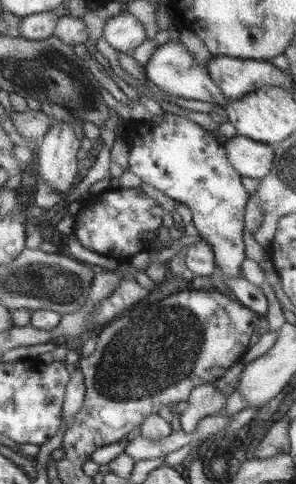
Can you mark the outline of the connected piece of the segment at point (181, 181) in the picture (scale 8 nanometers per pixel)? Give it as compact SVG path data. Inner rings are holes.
M162 111L162 121L164 123L160 124L145 122L148 129L140 129L140 123L136 123L136 131L130 131L130 141L134 143L130 151L128 170L136 174L143 183L153 186L190 208L193 215L192 223L202 239L211 245L217 269L224 275L224 281L242 276L241 264L246 259L242 234L245 228L245 209L251 197L242 184L242 176L228 163L226 151L222 147L223 142L219 137L208 132L200 124L182 115L174 115L170 111Z

